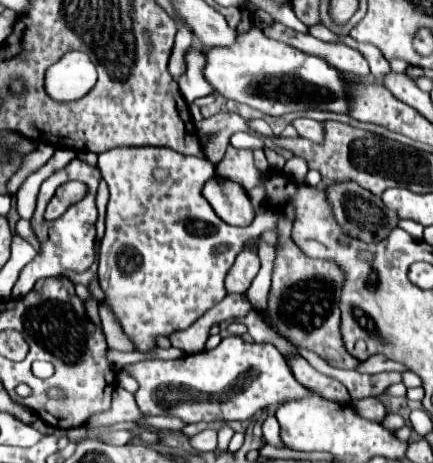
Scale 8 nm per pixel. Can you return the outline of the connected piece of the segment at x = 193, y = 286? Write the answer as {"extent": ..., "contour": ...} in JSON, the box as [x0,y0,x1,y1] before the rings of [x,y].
{"extent":[98,147,278,351],"contour":[[[116,147],[98,155],[98,169],[108,185],[110,201],[106,211],[106,235],[100,247],[98,279],[104,291],[104,305],[112,311],[116,323],[134,343],[136,351],[156,349],[158,337],[188,329],[212,305],[224,299],[224,277],[236,255],[246,247],[248,239],[256,241],[264,231],[278,225],[274,211],[258,213],[248,227],[232,227],[224,223],[202,197],[202,185],[214,175],[208,159],[182,155],[162,147]]]}

